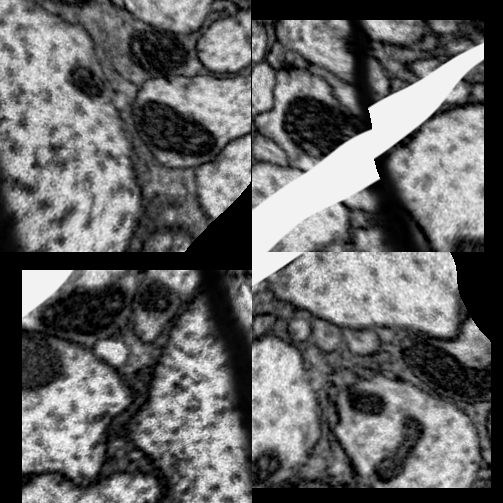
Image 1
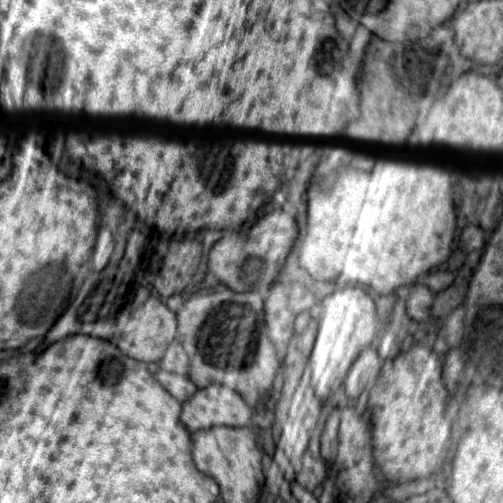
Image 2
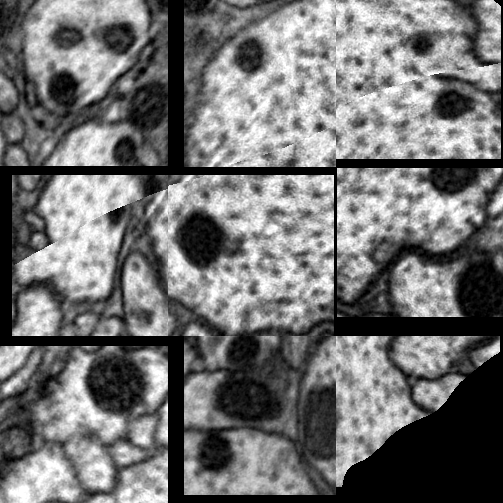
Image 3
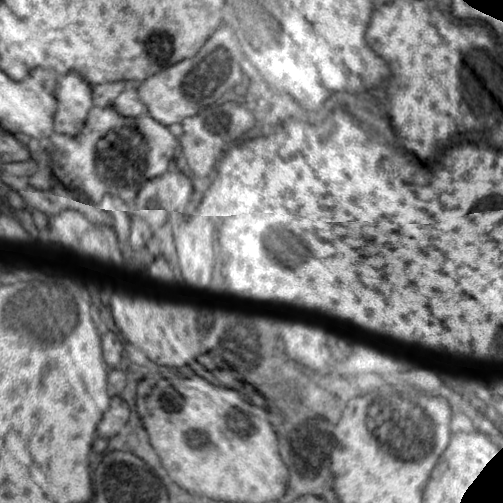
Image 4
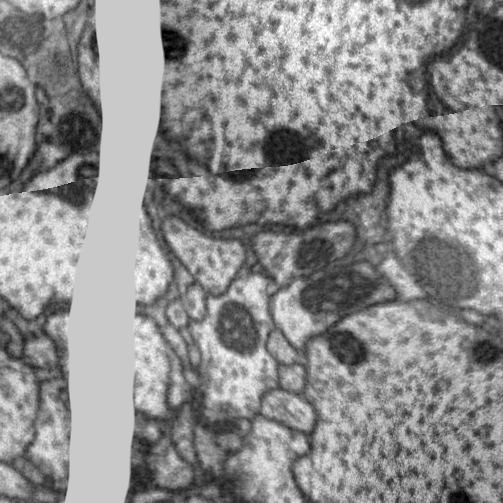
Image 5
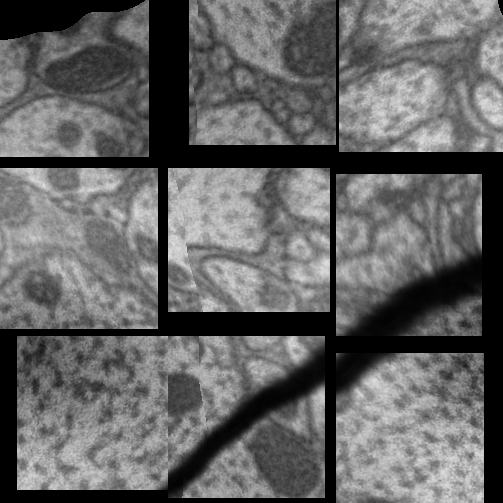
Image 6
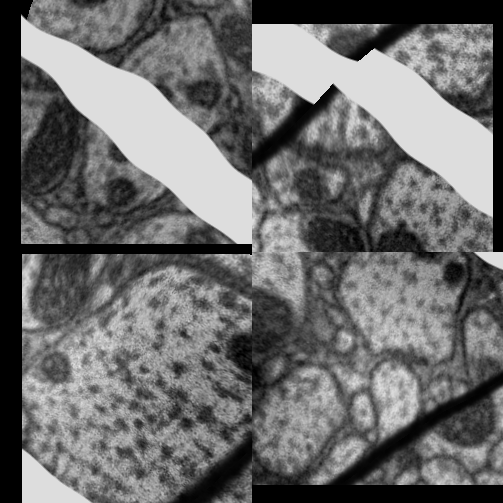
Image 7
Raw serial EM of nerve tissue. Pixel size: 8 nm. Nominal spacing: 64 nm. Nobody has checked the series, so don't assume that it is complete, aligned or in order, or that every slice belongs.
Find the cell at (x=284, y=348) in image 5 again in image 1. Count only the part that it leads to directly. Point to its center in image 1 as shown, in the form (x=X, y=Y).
(x=264, y=149)

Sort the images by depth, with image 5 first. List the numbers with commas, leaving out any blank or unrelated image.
5, 3, 4, 6, 7, 2, 1

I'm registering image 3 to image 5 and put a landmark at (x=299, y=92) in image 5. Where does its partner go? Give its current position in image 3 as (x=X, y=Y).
(x=252, y=204)

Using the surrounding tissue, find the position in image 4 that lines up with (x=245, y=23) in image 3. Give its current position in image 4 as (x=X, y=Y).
(x=346, y=380)

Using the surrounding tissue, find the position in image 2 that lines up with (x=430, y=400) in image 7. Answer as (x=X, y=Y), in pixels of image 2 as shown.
(x=308, y=317)

